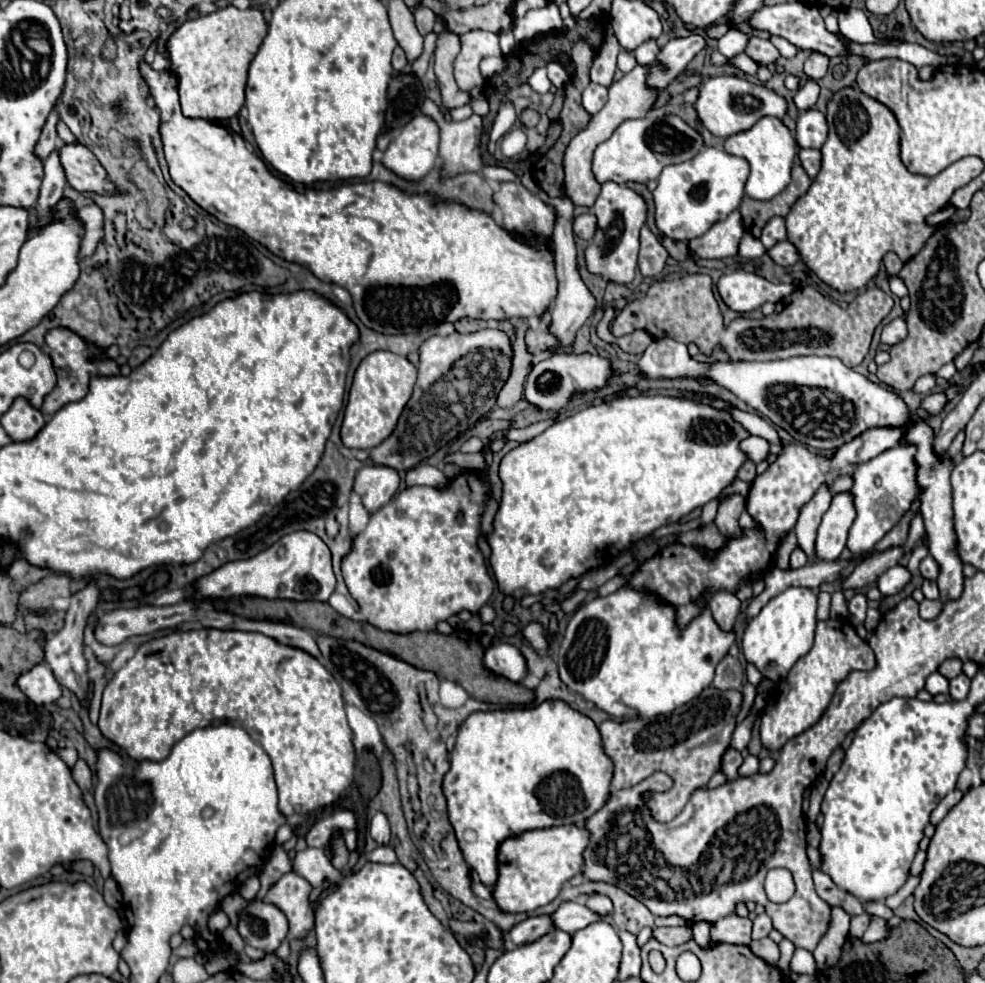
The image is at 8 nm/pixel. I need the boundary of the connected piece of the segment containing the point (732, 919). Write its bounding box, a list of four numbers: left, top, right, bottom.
[712,915,752,945]

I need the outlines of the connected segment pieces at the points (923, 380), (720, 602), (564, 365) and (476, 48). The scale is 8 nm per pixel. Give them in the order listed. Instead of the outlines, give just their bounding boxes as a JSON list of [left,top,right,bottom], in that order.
[[914,373,936,393],[708,591,740,631],[524,351,614,411],[454,31,504,91]]

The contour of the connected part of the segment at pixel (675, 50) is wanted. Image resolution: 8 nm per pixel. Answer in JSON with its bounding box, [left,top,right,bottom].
[646,33,706,91]

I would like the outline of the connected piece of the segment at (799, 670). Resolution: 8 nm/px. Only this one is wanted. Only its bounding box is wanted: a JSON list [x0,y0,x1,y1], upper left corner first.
[760,619,876,753]

